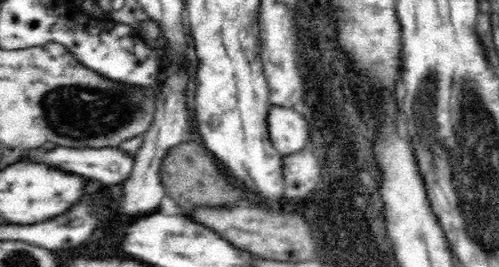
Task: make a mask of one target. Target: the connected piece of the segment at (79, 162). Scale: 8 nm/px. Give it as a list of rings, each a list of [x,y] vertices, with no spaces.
[[[38,147],[28,151],[26,159],[110,184],[118,184],[128,179],[134,163],[134,158],[130,157],[130,154],[110,147],[106,149],[56,147],[52,151]]]

